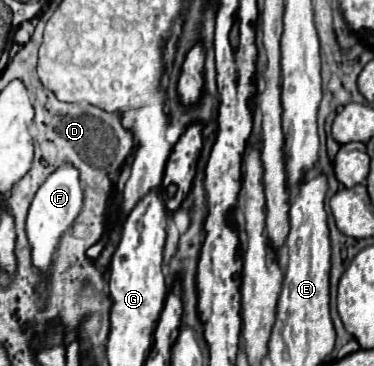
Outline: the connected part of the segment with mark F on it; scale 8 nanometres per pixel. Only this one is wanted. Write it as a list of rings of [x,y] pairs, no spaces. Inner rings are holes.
[[[63,163],[39,187],[39,191],[35,193],[35,199],[31,203],[29,215],[27,215],[27,237],[29,237],[29,243],[31,243],[33,267],[43,277],[49,273],[51,259],[53,259],[53,253],[59,245],[61,235],[73,225],[73,221],[79,215],[81,207],[83,207],[83,189],[81,189],[81,181],[79,181],[79,171],[73,165]]]

